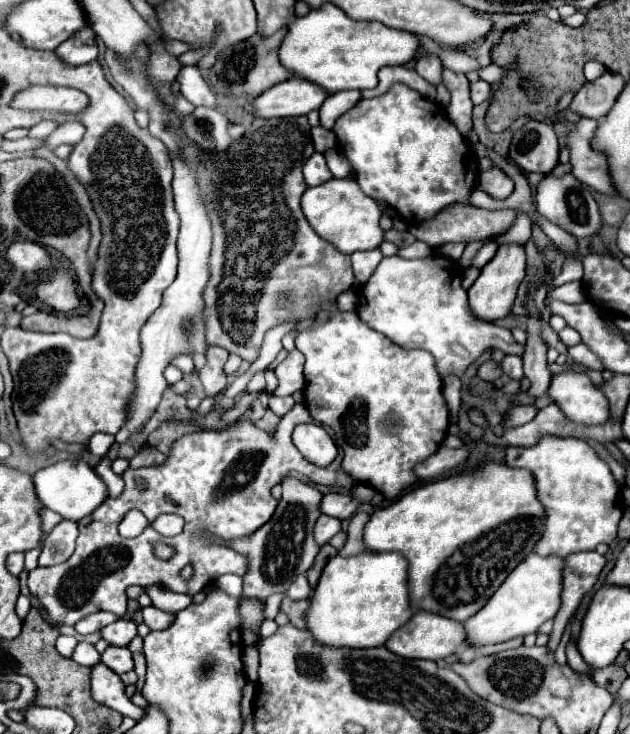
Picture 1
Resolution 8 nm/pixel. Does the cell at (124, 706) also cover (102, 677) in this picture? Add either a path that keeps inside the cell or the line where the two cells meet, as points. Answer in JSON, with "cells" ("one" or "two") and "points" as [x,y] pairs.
{"cells":"one","points":[[110,702]]}

